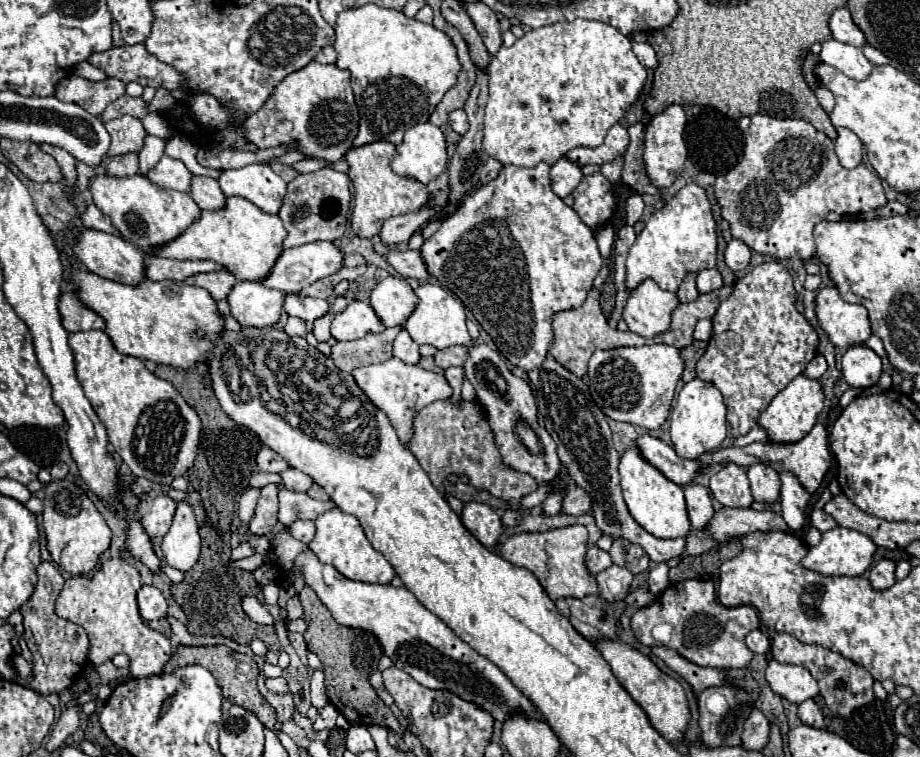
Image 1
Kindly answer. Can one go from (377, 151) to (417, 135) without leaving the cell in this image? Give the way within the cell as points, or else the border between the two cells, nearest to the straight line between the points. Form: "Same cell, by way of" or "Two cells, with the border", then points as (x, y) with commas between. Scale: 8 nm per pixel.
Two cells, with the border (396, 145), (395, 156), (393, 157), (393, 160), (390, 162), (392, 170), (398, 176), (411, 178), (412, 180), (417, 180), (418, 182), (427, 185)

